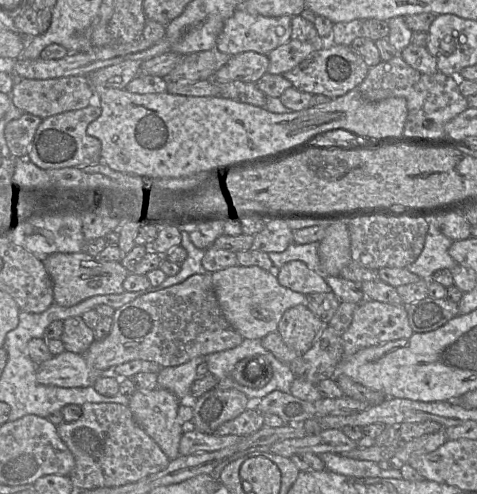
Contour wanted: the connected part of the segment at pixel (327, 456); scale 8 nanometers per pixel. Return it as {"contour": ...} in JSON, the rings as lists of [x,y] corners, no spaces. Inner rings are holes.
{"contour":[[[327,452],[320,455],[326,468],[332,472],[357,477],[381,477],[381,464],[369,460],[353,459],[342,454]]]}

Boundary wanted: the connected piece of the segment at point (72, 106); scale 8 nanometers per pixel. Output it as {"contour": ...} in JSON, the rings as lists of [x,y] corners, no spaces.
{"contour":[[[69,76],[52,79],[22,79],[19,83],[14,84],[11,100],[18,109],[45,119],[87,107],[93,95],[93,87],[87,76]]]}

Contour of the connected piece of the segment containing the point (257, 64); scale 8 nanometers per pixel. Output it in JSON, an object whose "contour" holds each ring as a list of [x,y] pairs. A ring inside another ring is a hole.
{"contour":[[[253,51],[231,56],[209,80],[217,84],[231,81],[256,83],[265,73],[268,73],[269,58]]]}

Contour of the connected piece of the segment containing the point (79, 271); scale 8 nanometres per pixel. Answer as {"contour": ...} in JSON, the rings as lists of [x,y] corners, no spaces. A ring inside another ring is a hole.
{"contour":[[[85,252],[54,253],[43,260],[53,283],[53,300],[59,306],[71,307],[96,295],[121,294],[123,282],[130,272],[120,262],[102,262]]]}

